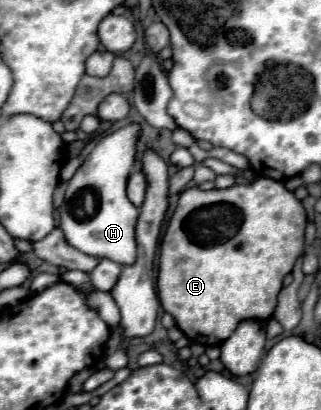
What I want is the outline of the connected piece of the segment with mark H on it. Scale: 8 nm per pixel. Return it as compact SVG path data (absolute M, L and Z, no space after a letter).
M128 124L108 136L104 136L96 148L88 154L84 164L76 170L72 176L70 184L74 182L76 186L70 188L98 188L98 206L96 214L90 218L78 218L74 216L68 206L60 208L60 228L76 250L96 256L96 258L110 258L118 264L130 266L136 262L136 238L134 238L134 228L138 220L138 208L126 198L126 180L132 172L134 156L136 156L136 138L140 134L138 124Z

